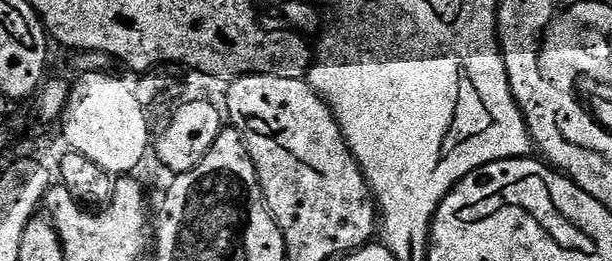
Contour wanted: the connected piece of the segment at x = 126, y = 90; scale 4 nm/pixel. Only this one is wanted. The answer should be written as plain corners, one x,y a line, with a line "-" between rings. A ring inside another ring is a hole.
112,73
80,75
72,83
65,113
59,121
60,133
70,150
87,156
99,168
114,176
129,176
151,150
149,118
132,85

